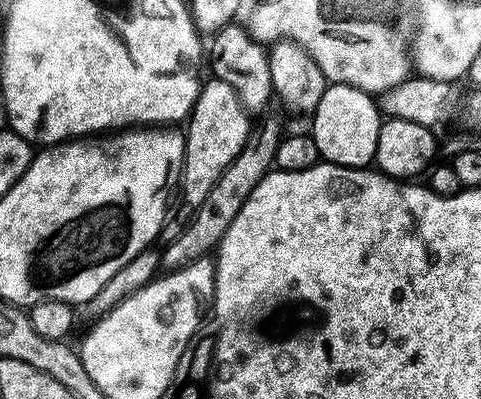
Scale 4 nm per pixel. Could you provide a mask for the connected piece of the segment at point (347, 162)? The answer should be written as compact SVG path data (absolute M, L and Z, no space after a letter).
M331 84L310 117L309 135L317 142L320 157L328 164L365 168L375 159L381 108L368 93L348 84Z

